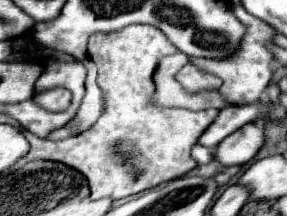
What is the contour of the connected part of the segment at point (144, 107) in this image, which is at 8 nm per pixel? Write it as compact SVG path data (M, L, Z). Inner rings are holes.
M132 24L118 32L90 36L88 56L98 66L98 86L102 88L104 98L102 116L90 130L66 140L54 142L24 132L30 142L30 152L24 162L40 158L72 166L86 176L94 198L112 200L184 176L196 166L190 158L192 146L216 118L218 110L192 112L182 108L156 108L150 104L154 92L152 74L164 56L176 52L176 46L156 26L148 24Z

